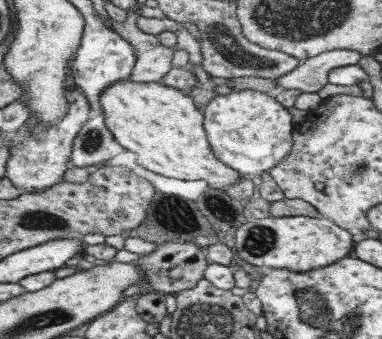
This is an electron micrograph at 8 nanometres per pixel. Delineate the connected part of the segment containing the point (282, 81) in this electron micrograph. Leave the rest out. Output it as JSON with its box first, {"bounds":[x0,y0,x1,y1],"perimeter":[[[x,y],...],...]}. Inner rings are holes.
{"bounds":[277,50,361,93],"perimeter":[[[353,50],[324,51],[302,60],[293,71],[277,77],[277,90],[298,89],[305,93],[317,93],[328,82],[329,70],[356,64],[361,57],[359,52]]]}

